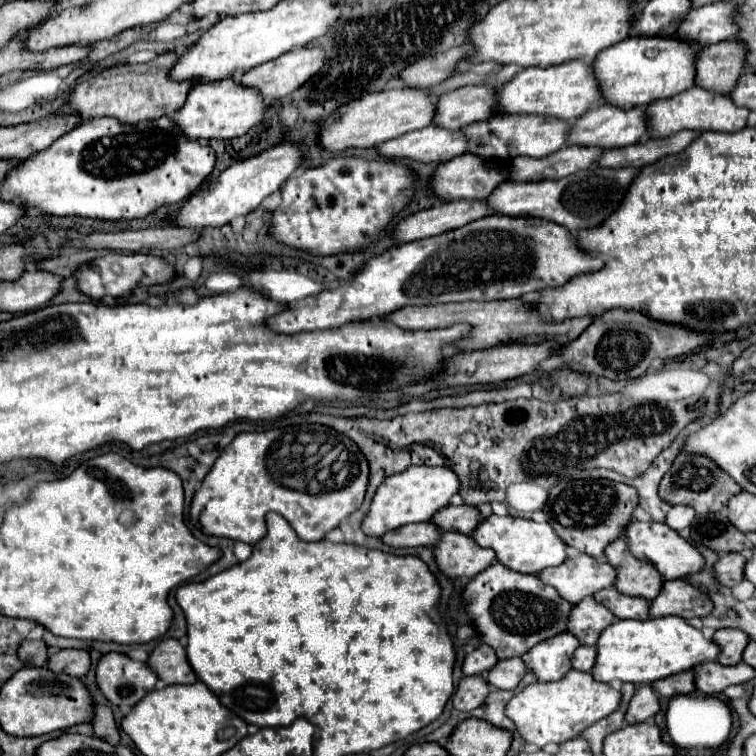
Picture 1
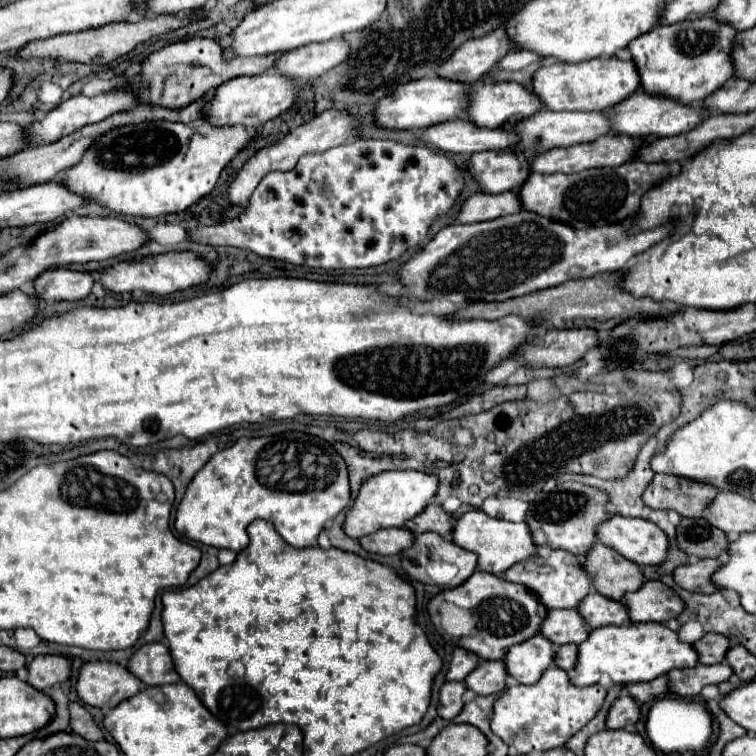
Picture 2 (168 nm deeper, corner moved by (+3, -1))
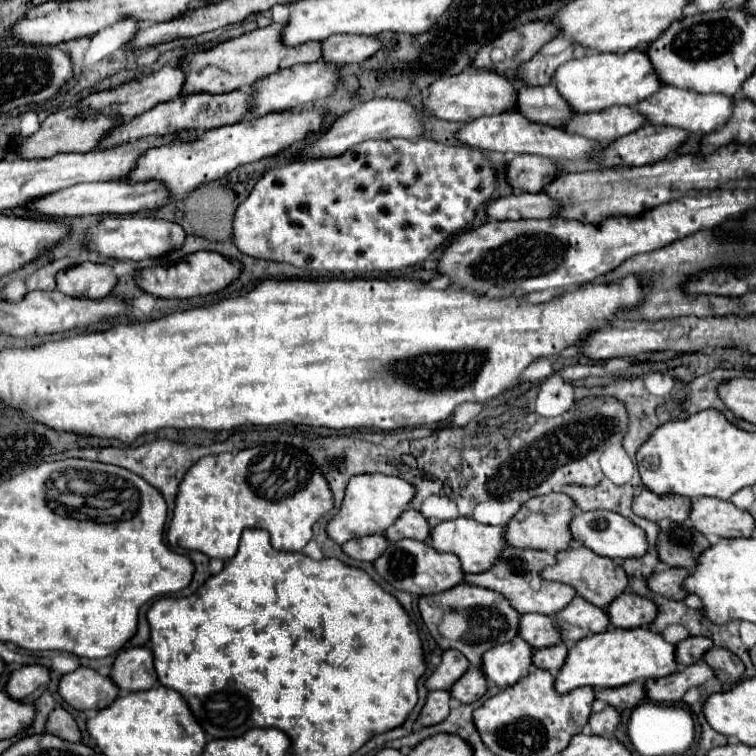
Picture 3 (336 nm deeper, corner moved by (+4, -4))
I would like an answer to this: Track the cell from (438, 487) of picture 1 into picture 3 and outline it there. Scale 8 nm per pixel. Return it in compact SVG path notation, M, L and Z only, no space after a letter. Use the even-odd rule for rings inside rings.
M355 475L347 483L345 489L345 499L335 517L327 523L327 537L333 539L335 543L343 545L345 541L353 537L365 537L371 533L381 533L385 531L399 515L401 511L409 505L409 501L415 495L415 487L409 485L401 477L391 477L391 475Z

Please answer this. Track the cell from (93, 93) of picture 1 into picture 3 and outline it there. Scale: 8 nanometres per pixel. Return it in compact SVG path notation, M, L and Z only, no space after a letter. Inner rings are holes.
M273 23L269 27L245 33L237 39L219 43L213 49L187 55L181 61L183 71L187 75L181 95L201 93L201 91L229 93L235 89L249 89L255 83L255 79L263 79L267 75L273 75L275 71L293 67L297 63L311 63L321 59L321 43L303 43L303 47L283 47L283 43L279 43L279 31L283 31L283 25Z

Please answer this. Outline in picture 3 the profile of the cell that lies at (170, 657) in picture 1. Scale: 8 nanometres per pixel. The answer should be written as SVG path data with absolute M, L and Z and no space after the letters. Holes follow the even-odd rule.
M129 647L121 651L111 667L109 679L121 691L143 691L155 687L157 673L153 669L153 655L147 647Z

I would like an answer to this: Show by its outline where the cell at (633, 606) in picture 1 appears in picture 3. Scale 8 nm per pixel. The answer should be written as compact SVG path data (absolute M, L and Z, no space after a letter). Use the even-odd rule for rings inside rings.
M575 595L573 601L559 613L555 613L555 625L559 625L561 641L579 641L589 633L601 633L609 627L609 617L603 609L587 603Z

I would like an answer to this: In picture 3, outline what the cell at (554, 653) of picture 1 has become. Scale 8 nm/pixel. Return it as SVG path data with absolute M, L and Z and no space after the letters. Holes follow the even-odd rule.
M515 637L511 643L503 643L487 651L479 669L487 677L487 681L505 689L515 685L521 677L529 673L533 651L535 649L531 649L531 645L527 647L527 643L521 637Z

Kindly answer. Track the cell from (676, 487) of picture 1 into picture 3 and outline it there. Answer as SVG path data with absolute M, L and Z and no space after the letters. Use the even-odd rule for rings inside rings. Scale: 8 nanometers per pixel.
M643 489L643 493L633 501L633 511L635 515L655 523L661 519L683 523L691 511L691 499L681 495L653 495L651 491Z

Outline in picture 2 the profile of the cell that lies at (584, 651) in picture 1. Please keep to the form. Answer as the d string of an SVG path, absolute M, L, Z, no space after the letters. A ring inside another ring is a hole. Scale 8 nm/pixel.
M564 644L556 650L556 658L554 658L554 664L562 670L566 670L568 674L574 672L574 666L576 666L576 660L578 660L578 646L576 644Z

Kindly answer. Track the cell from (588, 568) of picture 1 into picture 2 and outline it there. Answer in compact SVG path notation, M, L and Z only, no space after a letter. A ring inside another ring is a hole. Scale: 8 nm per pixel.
M552 550L550 556L540 556L520 562L512 566L508 572L504 572L502 578L516 584L524 584L548 608L576 608L576 604L580 604L580 600L592 590L592 578L588 576L588 572L584 572L580 558L566 550Z

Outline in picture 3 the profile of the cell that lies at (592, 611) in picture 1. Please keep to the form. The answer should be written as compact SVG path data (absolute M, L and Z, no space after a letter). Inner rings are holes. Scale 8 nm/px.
M537 613L521 615L519 637L535 649L549 647L549 645L555 645L561 641L561 635L559 635L559 629L557 629L553 617L537 615Z

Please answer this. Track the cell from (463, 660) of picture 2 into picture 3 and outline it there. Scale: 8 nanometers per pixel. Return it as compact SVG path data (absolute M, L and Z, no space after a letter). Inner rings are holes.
M449 649L449 651L443 653L441 663L435 667L435 671L427 677L425 687L427 687L429 691L435 691L435 689L437 689L437 691L439 691L439 689L447 691L447 689L451 689L451 685L453 685L467 669L469 669L469 661L465 659L465 655L459 653L459 651Z

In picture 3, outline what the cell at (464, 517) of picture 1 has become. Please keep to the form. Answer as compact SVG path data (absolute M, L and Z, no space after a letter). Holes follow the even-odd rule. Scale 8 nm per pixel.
M405 509L399 519L385 531L385 537L391 541L399 539L417 539L417 541L427 541L429 539L429 523L427 519L415 511L415 509Z

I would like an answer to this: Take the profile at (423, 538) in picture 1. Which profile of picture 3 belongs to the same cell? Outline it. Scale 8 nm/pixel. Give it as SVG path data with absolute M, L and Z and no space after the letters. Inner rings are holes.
M369 535L369 537L357 537L349 539L341 545L341 549L351 557L359 561L373 561L377 559L387 547L387 539L383 535Z

